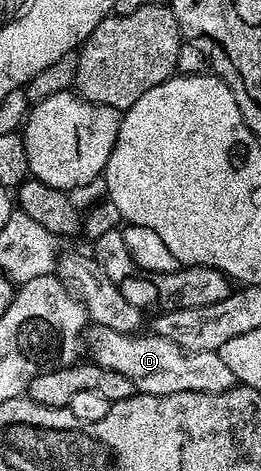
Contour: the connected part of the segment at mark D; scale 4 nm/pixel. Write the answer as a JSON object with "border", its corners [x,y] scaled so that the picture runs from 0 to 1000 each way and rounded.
{"border":[[[345,694],[333,715],[341,713],[341,747],[356,754],[345,756],[352,771],[502,803],[529,834],[636,841],[690,832],[862,832],[897,822],[900,805],[885,783],[854,769],[835,745],[736,747],[670,735],[670,726],[640,726],[640,718],[621,713],[556,711]]]}

